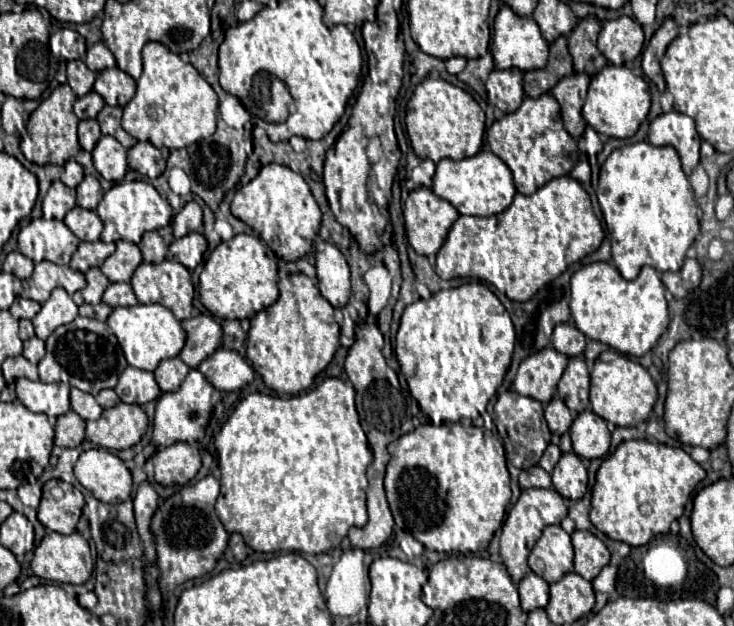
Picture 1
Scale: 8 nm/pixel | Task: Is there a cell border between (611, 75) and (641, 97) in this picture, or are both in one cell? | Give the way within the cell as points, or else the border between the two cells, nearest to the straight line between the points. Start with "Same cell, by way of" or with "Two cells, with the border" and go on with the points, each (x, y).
Same cell, by way of (612, 84)

